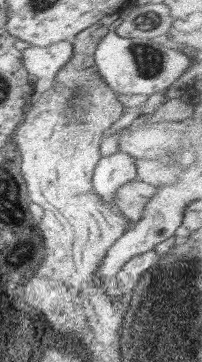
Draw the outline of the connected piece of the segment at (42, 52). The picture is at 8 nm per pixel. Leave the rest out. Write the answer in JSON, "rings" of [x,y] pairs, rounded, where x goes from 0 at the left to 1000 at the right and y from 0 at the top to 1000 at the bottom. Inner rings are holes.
{"rings":[[[327,113],[223,130],[149,124],[99,146],[114,185],[144,199],[158,221],[193,215],[252,221],[257,210],[327,177],[356,141],[351,116]]]}

